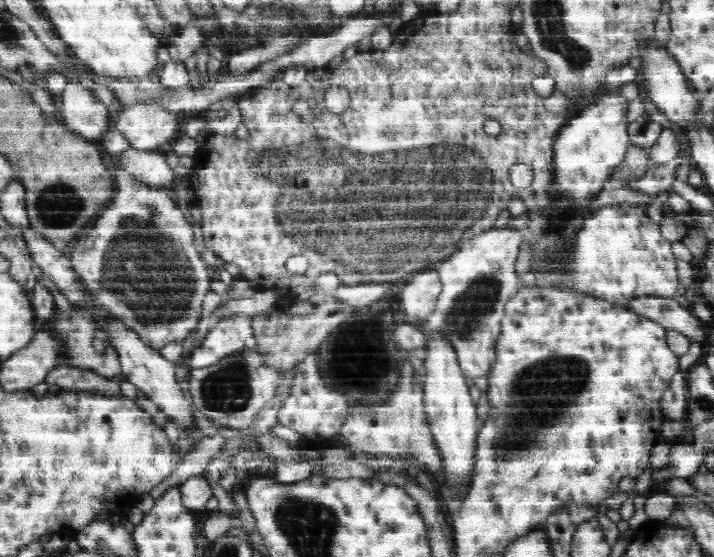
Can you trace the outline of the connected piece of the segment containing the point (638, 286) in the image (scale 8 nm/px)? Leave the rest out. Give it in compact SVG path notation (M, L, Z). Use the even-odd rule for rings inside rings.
M614 203L613 205L606 205L592 211L586 218L584 218L584 222L581 223L580 230L576 232L574 235L574 240L572 244L570 244L570 248L568 250L568 270L564 270L564 272L546 272L546 276L544 274L536 274L536 280L538 280L538 286L540 288L550 288L550 286L570 286L570 288L574 288L576 291L580 291L584 294L592 295L593 297L599 299L605 299L608 303L612 303L614 305L622 304L629 302L630 299L636 298L637 295L640 294L652 294L652 295L660 295L664 298L670 298L676 294L676 290L678 290L678 286L680 283L678 282L678 273L676 271L676 257L674 256L672 250L672 244L668 242L668 240L664 239L662 236L662 232L660 231L660 225L657 222L651 220L649 215L647 214L646 208L648 208L648 203L644 203L644 206L640 204L640 206L632 206L632 204L628 203Z

